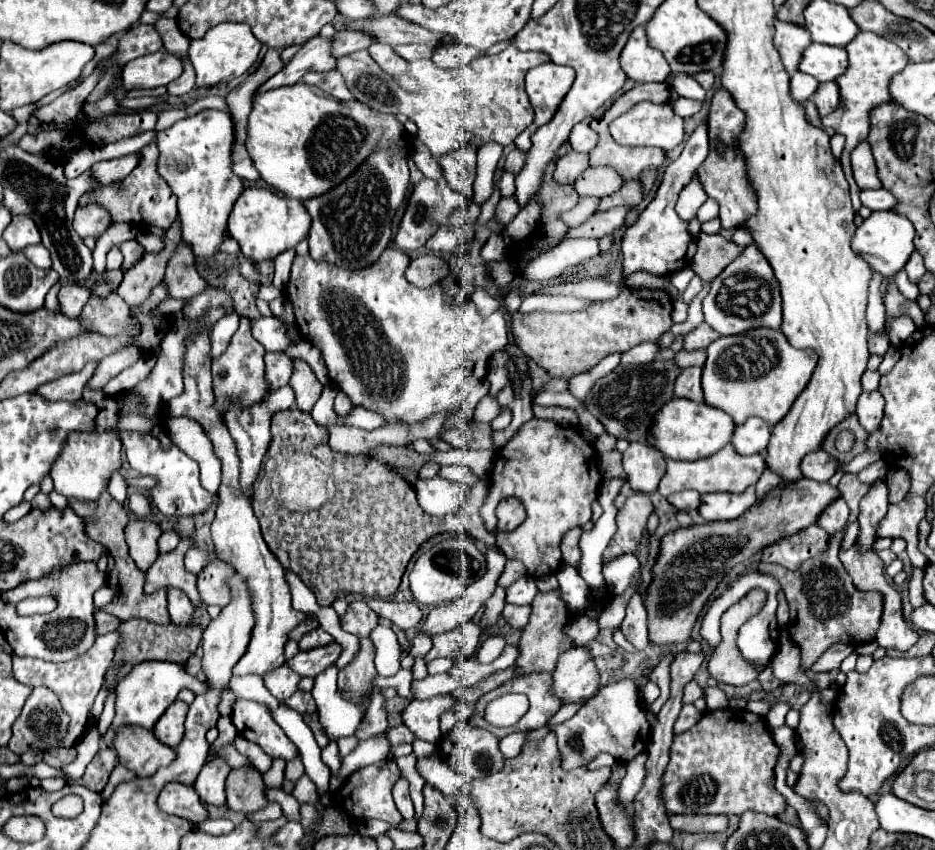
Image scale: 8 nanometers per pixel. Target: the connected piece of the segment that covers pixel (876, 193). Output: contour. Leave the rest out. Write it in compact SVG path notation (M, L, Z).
M884 188L862 191L860 194L862 204L872 211L886 211L896 205L894 195L886 193Z

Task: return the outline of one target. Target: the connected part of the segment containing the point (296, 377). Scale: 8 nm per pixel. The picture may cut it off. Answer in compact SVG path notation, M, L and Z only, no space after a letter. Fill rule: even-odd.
M292 359L292 365L294 365L294 373L288 385L294 389L296 405L300 411L312 411L314 403L322 393L322 385L306 361Z

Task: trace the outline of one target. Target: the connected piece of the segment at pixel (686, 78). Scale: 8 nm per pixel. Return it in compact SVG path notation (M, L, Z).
M674 73L670 79L672 79L672 87L676 89L678 95L690 97L690 99L696 99L696 101L704 101L706 99L706 91L696 83L696 79L692 75Z

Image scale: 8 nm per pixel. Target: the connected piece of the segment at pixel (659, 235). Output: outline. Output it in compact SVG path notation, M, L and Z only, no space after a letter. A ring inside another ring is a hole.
M706 119L700 121L696 131L688 137L680 157L672 161L662 177L662 183L656 191L652 203L640 213L634 225L630 225L622 237L622 253L624 253L624 279L634 271L648 271L654 275L672 275L678 269L684 269L690 263L694 251L694 237L686 229L686 221L678 217L674 205L678 201L678 193L690 181L692 173L702 165L708 155L708 129Z

